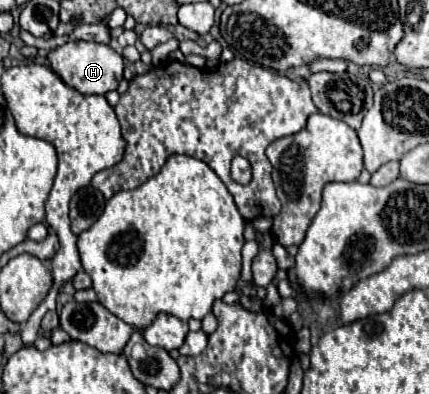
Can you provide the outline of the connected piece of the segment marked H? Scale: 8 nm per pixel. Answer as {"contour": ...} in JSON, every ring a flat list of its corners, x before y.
{"contour":[[72,41,62,47,56,47,48,55,48,59,50,59,50,67,60,75,60,79,84,95,106,95,108,91,116,91,118,83,124,79,126,59,112,45]]}

